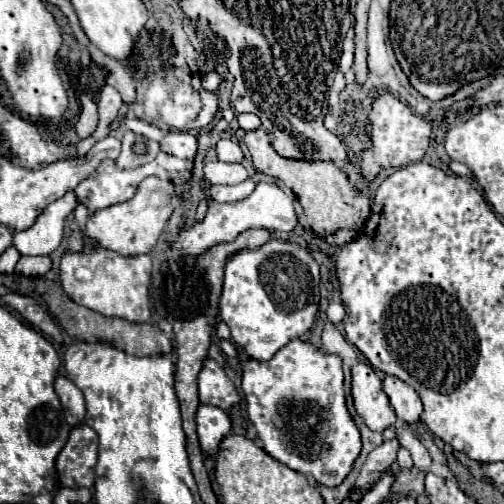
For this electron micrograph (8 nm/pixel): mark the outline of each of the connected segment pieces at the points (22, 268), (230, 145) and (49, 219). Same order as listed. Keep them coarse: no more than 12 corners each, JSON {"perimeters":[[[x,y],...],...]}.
{"perimeters":[[[20,257],[16,271],[42,277],[50,271],[50,257]],[[220,139],[216,153],[224,163],[242,163],[236,139]],[[74,191],[50,203],[14,233],[22,255],[50,255],[76,209]]]}

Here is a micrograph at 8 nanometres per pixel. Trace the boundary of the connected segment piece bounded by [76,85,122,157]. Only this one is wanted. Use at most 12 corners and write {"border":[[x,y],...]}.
{"border":[[104,85],[98,99],[98,127],[90,137],[78,141],[78,157],[110,133],[122,97]]}

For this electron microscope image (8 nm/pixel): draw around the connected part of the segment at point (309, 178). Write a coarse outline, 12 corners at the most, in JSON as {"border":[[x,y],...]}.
{"border":[[262,127],[242,143],[294,191],[314,231],[360,231],[370,201],[332,161],[286,159]]}

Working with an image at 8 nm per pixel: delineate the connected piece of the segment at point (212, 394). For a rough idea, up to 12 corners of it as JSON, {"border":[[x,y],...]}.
{"border":[[210,357],[198,373],[200,403],[220,409],[240,401],[224,369]]}

